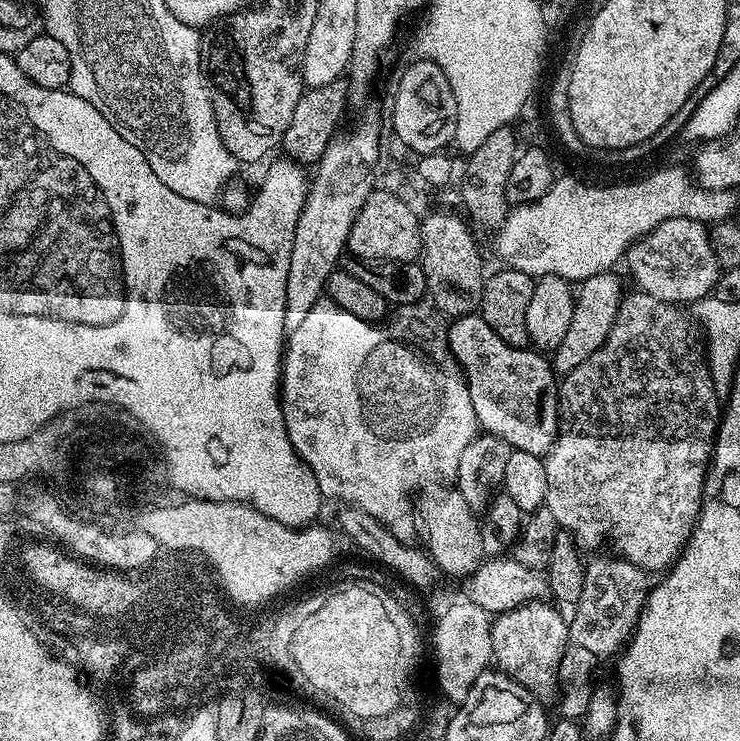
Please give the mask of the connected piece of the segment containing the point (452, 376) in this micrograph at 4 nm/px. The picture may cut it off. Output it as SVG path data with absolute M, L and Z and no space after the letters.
M331 302L316 304L298 330L287 333L280 409L286 434L314 474L321 497L362 509L405 542L418 532L414 497L425 486L451 481L459 455L478 435L474 402L470 402L464 370L448 349L445 321L435 307L424 302L401 304L383 322L354 318Z

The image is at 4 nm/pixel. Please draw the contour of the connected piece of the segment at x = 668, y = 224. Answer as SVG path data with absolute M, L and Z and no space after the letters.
M670 218L663 220L650 235L637 240L626 253L628 272L637 289L654 298L664 300L668 304L677 306L691 305L693 302L703 300L713 295L712 287L720 280L722 269L720 263L714 258L714 250L710 246L708 228L690 218Z

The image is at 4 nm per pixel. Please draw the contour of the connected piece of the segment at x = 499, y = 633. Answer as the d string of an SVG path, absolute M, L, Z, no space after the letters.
M543 599L534 600L528 604L520 605L509 612L501 612L492 621L490 646L492 647L492 659L495 667L499 671L505 672L514 682L524 686L534 698L541 702L555 701L560 691L558 666L562 662L562 654L566 650L568 620L559 611L563 612L559 607L553 606Z

